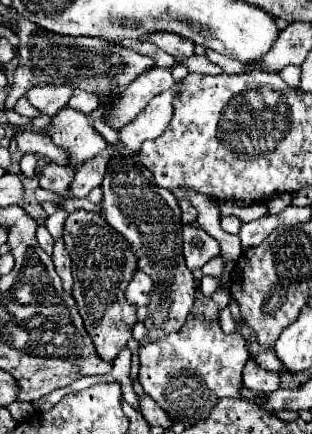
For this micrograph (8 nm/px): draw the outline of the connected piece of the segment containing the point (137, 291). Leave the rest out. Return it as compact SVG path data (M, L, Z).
M135 271L135 275L131 277L131 281L125 289L125 299L135 307L143 307L143 305L147 305L151 287L153 287L151 277L145 275L143 271Z

